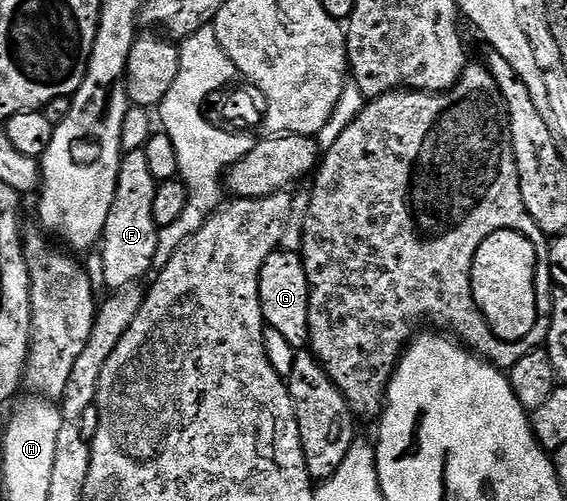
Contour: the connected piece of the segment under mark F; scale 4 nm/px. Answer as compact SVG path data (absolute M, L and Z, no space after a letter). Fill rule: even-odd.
M130 151L121 158L114 205L110 205L110 217L106 217L102 246L99 248L100 263L104 266L104 283L112 291L139 284L140 278L153 270L154 253L160 240L154 221L154 193L157 186L158 181L154 173L150 173L144 151Z

